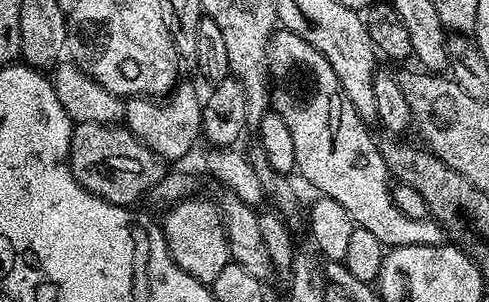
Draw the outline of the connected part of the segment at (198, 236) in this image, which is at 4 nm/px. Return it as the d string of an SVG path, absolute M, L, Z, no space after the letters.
M193 195L183 201L176 202L167 210L162 228L166 247L182 267L194 279L198 279L203 285L211 286L214 279L222 272L222 267L230 264L230 252L228 250L228 231L222 209L219 204L212 201L199 201L199 196Z

